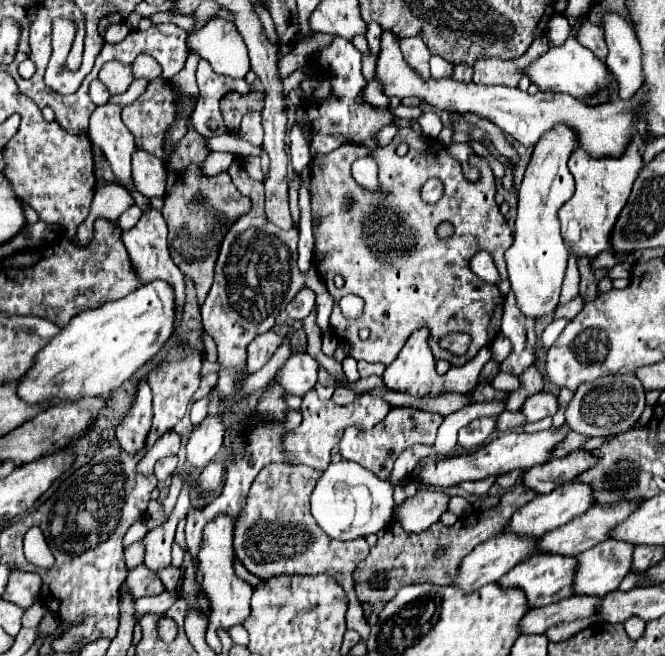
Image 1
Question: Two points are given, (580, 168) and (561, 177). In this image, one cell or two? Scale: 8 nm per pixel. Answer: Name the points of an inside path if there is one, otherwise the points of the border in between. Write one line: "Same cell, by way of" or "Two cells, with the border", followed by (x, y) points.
Two cells, with the border (570, 252), (570, 248), (568, 248), (562, 238), (558, 211), (575, 193), (575, 181), (569, 170), (568, 161), (571, 154), (578, 147)

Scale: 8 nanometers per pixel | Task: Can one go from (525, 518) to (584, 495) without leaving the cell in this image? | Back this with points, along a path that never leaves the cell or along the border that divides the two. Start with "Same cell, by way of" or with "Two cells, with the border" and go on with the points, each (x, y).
Same cell, by way of (525, 517)

